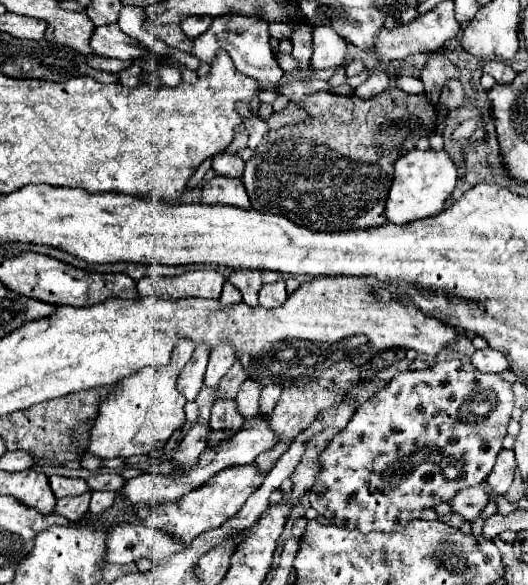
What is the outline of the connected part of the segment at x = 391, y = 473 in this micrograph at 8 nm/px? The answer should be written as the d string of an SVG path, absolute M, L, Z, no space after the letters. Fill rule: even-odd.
M440 360L426 370L400 372L366 400L354 412L348 426L328 442L318 458L320 472L310 490L310 506L332 524L348 530L398 532L408 522L418 520L422 510L450 502L458 490L478 484L488 476L502 450L512 408L512 386L498 374L482 374L470 362ZM466 402L484 402L488 412L478 422L458 420L458 410Z

